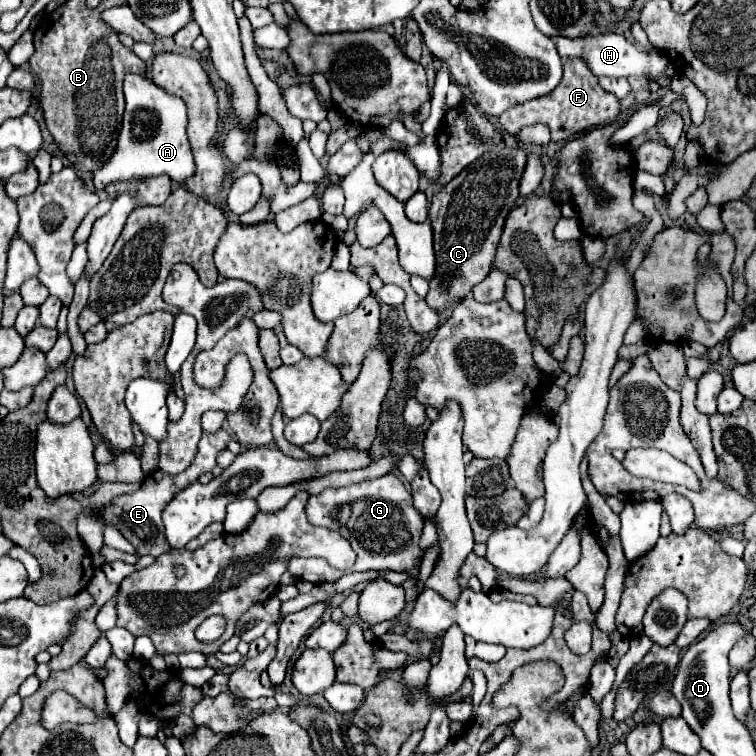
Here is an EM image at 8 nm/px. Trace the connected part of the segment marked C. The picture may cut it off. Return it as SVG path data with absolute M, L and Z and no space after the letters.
M500 146L496 150L484 152L456 178L436 190L430 202L436 272L424 298L430 308L444 312L454 300L470 296L472 288L480 284L492 270L504 220L520 196L518 182L522 178L524 164L526 154L520 148Z

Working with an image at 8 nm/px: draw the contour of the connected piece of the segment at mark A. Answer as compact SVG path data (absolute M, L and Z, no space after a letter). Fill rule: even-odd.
M128 74L124 78L124 96L126 96L126 112L124 112L122 128L120 128L120 134L116 140L116 148L114 148L112 156L106 160L106 164L94 172L95 188L104 190L104 186L108 182L128 180L134 176L146 178L146 176L160 176L160 174L170 176L178 184L184 184L196 172L194 156L192 156L188 136L186 136L188 118L186 118L184 102L180 98L160 90L150 78L136 76L136 74ZM138 110L150 110L158 116L156 134L150 140L132 138L132 118L134 118L134 112L138 112Z

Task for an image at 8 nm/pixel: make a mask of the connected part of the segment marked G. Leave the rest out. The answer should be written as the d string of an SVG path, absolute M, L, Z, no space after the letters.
M386 474L378 480L366 480L366 482L360 482L360 484L346 486L346 488L326 488L322 494L310 496L310 500L306 504L306 514L308 514L310 524L328 526L328 528L340 532L352 544L358 558L356 558L356 564L350 568L350 572L394 570L394 572L406 572L408 576L418 580L420 564L422 564L424 552L426 552L426 550L420 548L424 518L414 508L410 490L404 486L404 482L396 474Z

